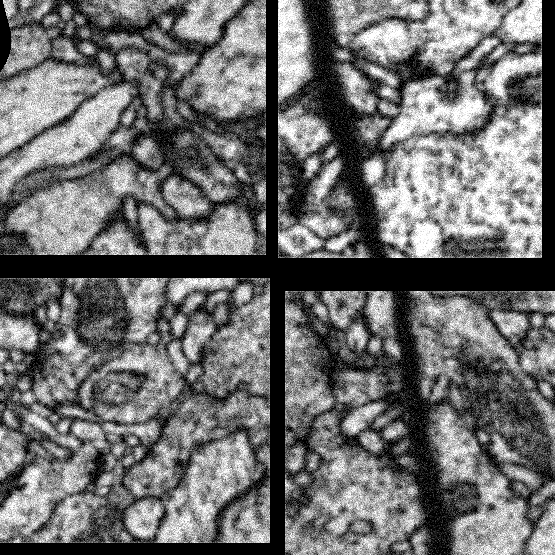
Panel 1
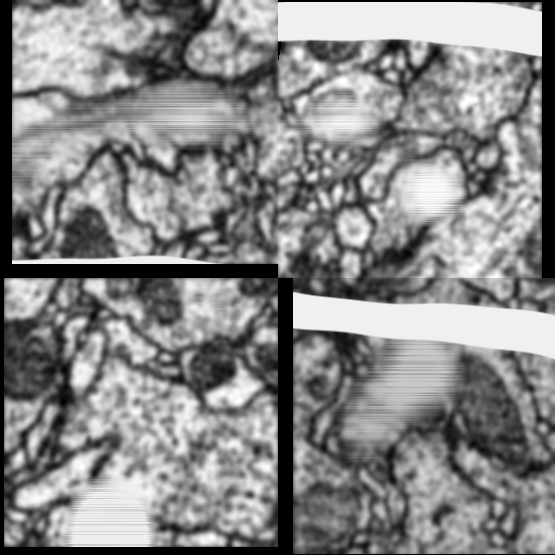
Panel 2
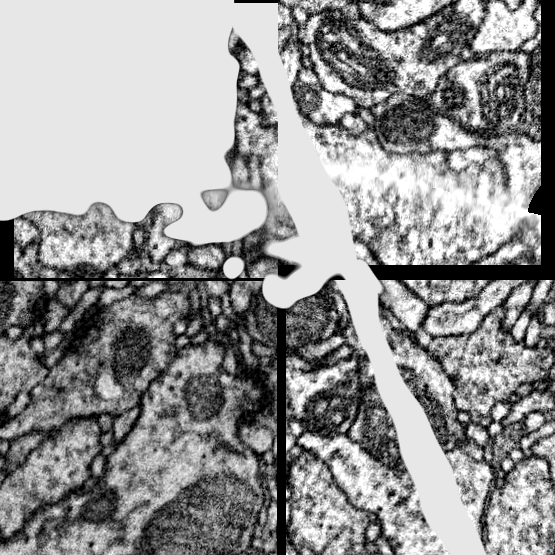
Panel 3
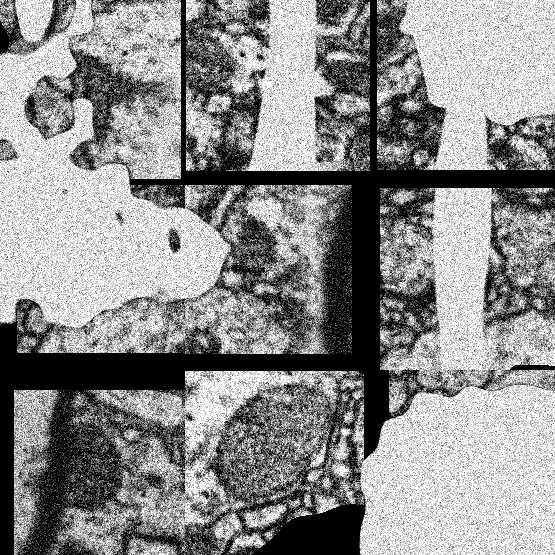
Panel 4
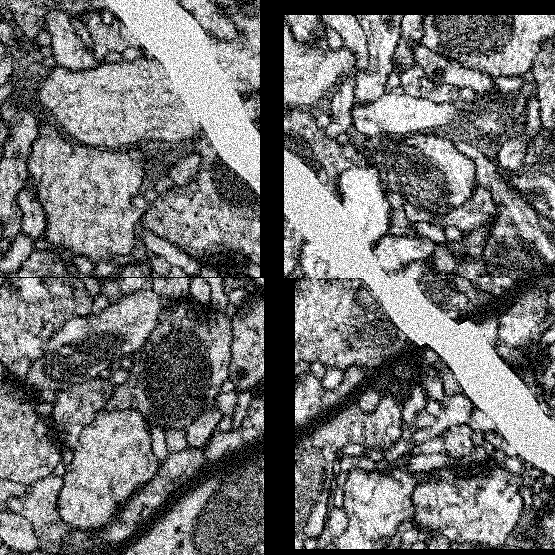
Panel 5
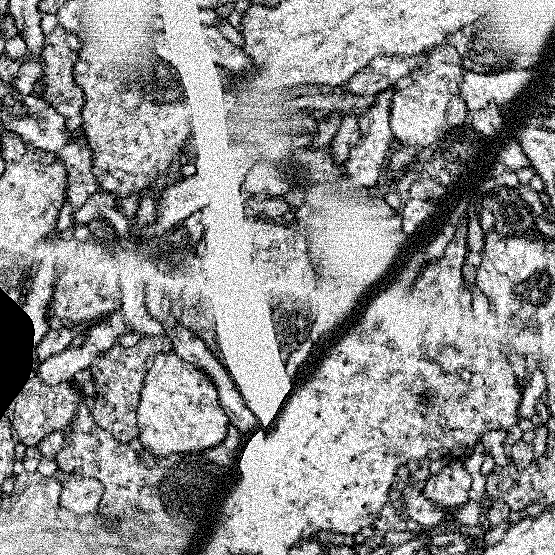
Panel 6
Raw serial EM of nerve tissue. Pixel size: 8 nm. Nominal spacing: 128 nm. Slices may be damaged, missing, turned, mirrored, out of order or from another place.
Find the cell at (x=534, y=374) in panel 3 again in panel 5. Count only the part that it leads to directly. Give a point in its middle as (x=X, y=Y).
(x=532, y=262)

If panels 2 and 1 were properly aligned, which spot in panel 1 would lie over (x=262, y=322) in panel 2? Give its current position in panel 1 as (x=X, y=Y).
(x=504, y=46)

